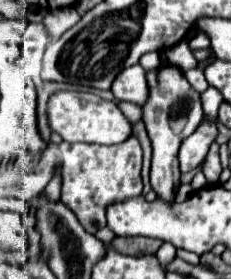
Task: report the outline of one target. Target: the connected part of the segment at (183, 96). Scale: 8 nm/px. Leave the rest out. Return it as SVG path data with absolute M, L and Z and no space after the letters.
M162 66L146 74L150 82L150 104L142 108L142 120L146 124L148 136L152 140L152 172L150 182L158 198L172 202L174 192L180 186L180 168L178 168L178 148L202 122L202 104L200 94L188 84L184 74L176 66Z

